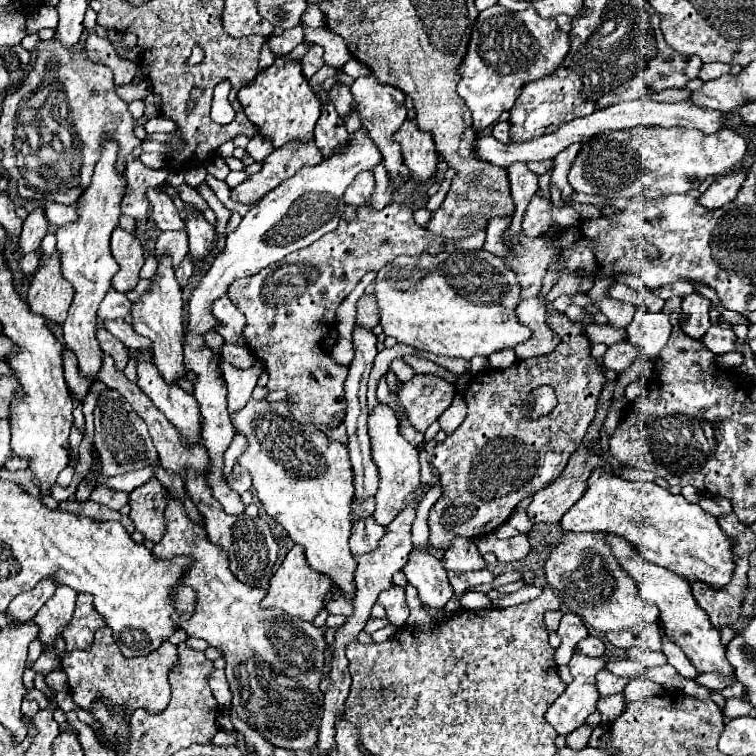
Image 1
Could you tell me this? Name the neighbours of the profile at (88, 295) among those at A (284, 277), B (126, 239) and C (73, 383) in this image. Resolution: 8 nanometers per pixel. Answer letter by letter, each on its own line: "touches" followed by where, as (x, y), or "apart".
A: apart
B: touches (113, 256)
C: touches (77, 364)

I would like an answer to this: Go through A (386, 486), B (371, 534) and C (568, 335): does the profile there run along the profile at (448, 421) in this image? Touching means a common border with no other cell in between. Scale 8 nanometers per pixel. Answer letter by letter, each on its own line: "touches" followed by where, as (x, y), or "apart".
A: apart
B: apart
C: touches (465, 415)

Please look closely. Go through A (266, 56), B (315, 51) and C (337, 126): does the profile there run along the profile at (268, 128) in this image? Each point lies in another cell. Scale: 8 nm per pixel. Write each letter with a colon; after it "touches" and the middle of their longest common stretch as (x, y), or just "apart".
A: touches (268, 67)
B: touches (302, 71)
C: touches (316, 122)

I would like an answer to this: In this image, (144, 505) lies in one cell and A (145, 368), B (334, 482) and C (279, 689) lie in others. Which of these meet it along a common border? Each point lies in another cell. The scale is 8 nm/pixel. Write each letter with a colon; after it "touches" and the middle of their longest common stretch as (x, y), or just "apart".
A: apart
B: apart
C: touches (163, 517)

